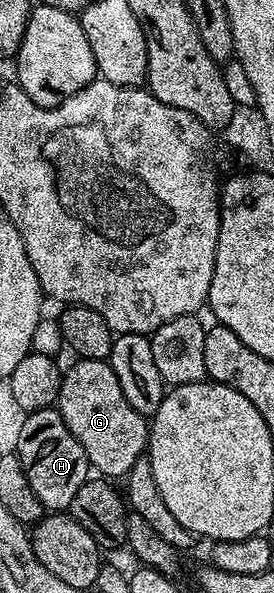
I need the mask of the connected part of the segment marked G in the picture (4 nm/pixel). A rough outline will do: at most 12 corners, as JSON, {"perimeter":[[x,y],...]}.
{"perimeter":[[76,358],[58,413],[100,476],[126,477],[148,420],[108,360]]}

